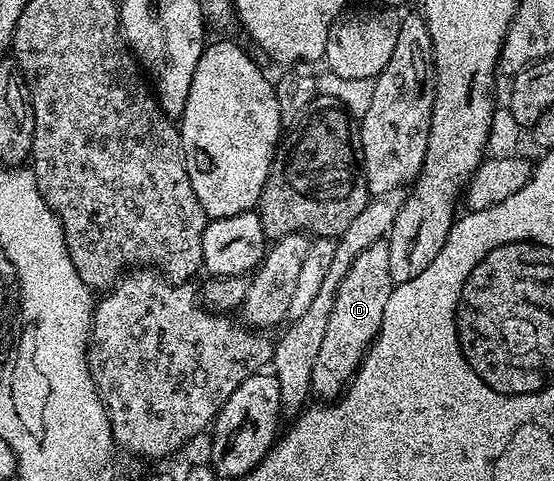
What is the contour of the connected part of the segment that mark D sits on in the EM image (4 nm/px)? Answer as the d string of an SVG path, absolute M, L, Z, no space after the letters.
M385 239L375 241L355 257L355 265L347 269L343 285L335 297L335 309L331 309L331 318L323 332L323 342L315 356L315 369L311 369L313 382L312 394L318 400L333 401L348 388L353 376L361 368L365 354L369 352L383 325L384 310L387 309L387 297L391 297L395 280L391 277L391 253Z

